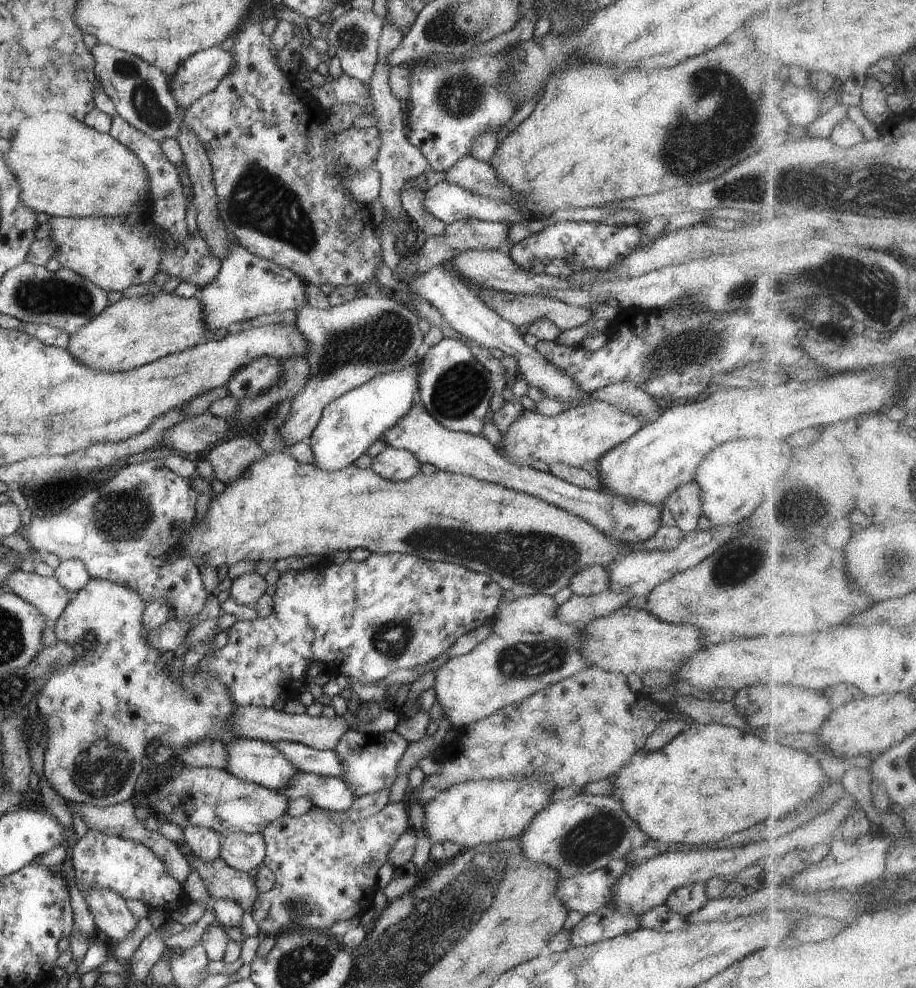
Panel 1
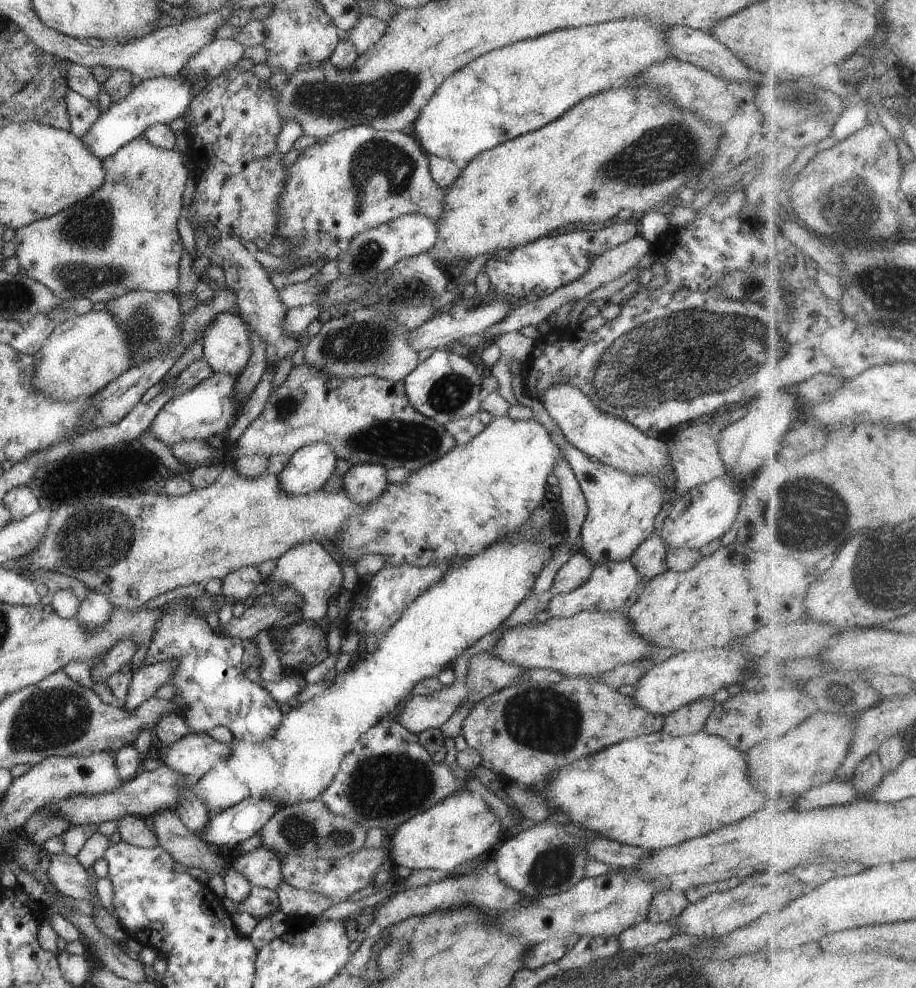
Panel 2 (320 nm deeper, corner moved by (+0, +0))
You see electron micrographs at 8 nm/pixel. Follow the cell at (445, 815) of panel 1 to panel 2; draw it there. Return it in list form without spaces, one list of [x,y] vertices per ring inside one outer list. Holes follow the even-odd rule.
[[[458,791],[388,834],[390,860],[413,871],[430,868],[450,872],[466,861],[489,857],[504,828],[507,829],[507,824],[496,818],[485,800],[470,791]]]

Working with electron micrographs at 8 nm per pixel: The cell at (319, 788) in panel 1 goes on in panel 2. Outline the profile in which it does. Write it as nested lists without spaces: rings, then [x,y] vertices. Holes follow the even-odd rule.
[[[244,799],[210,816],[208,824],[197,835],[213,848],[242,845],[246,838],[259,834],[280,807],[270,799]]]

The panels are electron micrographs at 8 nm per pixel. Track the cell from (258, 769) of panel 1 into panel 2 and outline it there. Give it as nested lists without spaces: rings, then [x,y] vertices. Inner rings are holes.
[[[190,732],[160,748],[162,764],[184,776],[208,772],[218,761],[229,757],[230,744],[220,743],[208,733]]]

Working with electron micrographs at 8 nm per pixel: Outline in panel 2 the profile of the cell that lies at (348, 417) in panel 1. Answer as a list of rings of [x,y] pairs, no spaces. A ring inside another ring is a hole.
[[[312,443],[299,448],[288,459],[284,470],[277,474],[281,490],[288,495],[305,495],[322,489],[328,478],[335,474],[337,460],[331,447],[324,443]]]

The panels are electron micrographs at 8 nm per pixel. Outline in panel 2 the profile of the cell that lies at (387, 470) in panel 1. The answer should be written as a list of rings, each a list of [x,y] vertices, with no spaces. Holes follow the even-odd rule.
[[[360,463],[352,465],[342,477],[343,489],[358,504],[367,505],[376,500],[388,482],[387,468],[376,463]]]

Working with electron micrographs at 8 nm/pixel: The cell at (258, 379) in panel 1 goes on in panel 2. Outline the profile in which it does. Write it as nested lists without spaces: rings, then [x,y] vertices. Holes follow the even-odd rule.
[[[221,312],[203,332],[203,359],[213,368],[214,373],[228,373],[239,376],[248,364],[251,355],[249,326],[236,313]]]

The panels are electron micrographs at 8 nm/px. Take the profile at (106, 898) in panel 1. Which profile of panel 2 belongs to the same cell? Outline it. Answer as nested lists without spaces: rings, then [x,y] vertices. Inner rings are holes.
[[[58,853],[50,855],[47,875],[54,890],[64,896],[89,902],[95,886],[88,883],[88,872],[76,857]]]

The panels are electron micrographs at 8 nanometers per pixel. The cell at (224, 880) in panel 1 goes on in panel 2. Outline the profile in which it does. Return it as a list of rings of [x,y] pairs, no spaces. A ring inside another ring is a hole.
[[[175,811],[156,813],[148,820],[155,832],[159,844],[176,862],[187,870],[192,867],[202,868],[210,877],[221,874],[228,869],[224,866],[222,856],[217,848],[204,842],[182,822]]]

